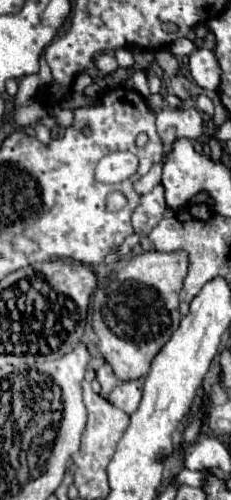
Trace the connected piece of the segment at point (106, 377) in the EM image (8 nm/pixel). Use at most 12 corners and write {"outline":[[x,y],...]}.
{"outline":[[107,363],[97,369],[101,395],[107,395],[119,383]]}

